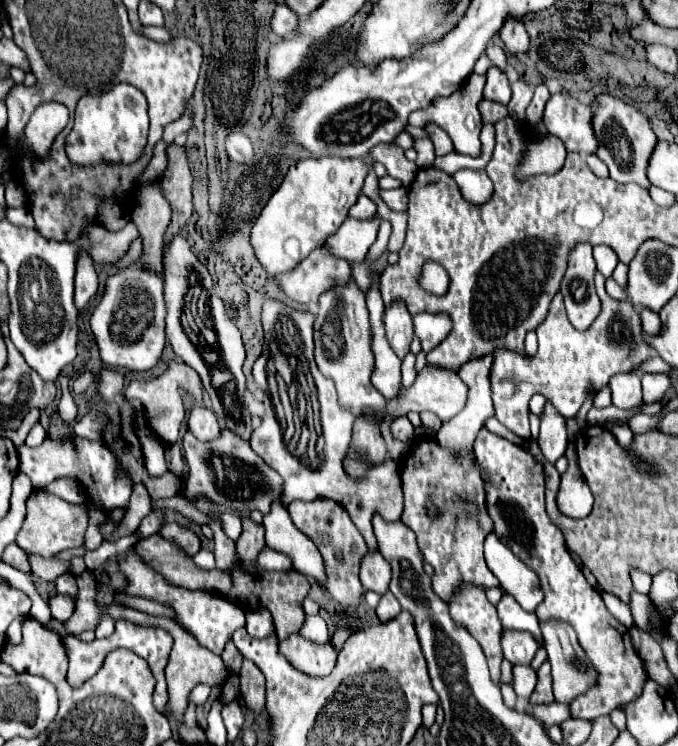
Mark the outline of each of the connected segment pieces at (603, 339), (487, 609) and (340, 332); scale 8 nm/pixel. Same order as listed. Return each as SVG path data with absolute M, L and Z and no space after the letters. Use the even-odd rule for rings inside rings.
M599 272L595 274L595 288L597 296L601 298L601 314L589 330L579 332L571 326L563 310L563 298L557 292L551 300L547 318L537 326L539 350L533 358L523 358L513 352L493 354L495 360L491 370L491 388L495 418L523 440L531 438L529 400L533 394L543 394L561 416L573 418L591 386L599 390L609 384L611 376L619 372L633 372L651 356L651 348L647 348L647 336L641 332L641 320L633 304L613 300L605 292L605 280Z
M465 586L455 594L455 598L451 598L449 614L455 624L461 624L481 644L489 662L491 678L499 682L501 660L504 659L500 644L502 625L496 606L489 604L489 600L485 598L485 590Z
M349 282L345 288L337 288L337 292L327 292L319 300L319 314L315 318L315 362L319 372L327 378L333 378L337 386L337 394L345 408L351 408L355 416L363 412L363 408L383 410L385 398L375 392L371 386L371 368L373 368L373 352L371 352L371 326L369 312L365 306L365 296L357 288L355 282ZM345 308L353 308L353 320L361 328L361 336L353 340L347 312Z

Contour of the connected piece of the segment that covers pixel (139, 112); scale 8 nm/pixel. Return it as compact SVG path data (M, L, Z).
M119 84L101 96L83 96L77 104L75 126L67 136L67 156L79 164L89 166L97 162L135 162L147 142L149 116L147 100L131 84Z

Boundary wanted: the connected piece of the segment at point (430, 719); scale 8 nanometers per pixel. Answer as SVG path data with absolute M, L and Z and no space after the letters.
M426 704L422 708L422 724L429 729L435 723L437 705Z

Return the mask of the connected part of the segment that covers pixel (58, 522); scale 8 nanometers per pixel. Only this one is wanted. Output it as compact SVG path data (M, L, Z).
M33 490L33 494L27 500L25 522L23 522L15 542L25 552L39 554L43 558L51 558L51 556L57 556L59 552L67 550L67 548L83 546L83 536L87 530L87 518L89 518L89 512L83 504L69 504L55 494L47 494L43 490Z

